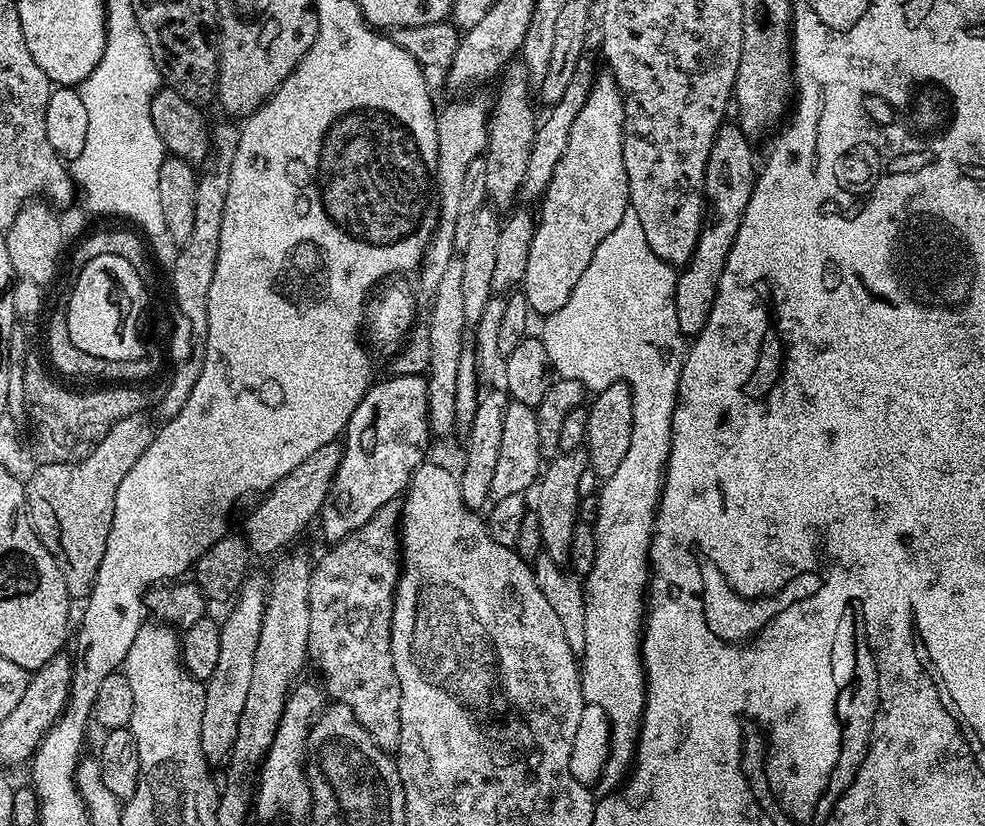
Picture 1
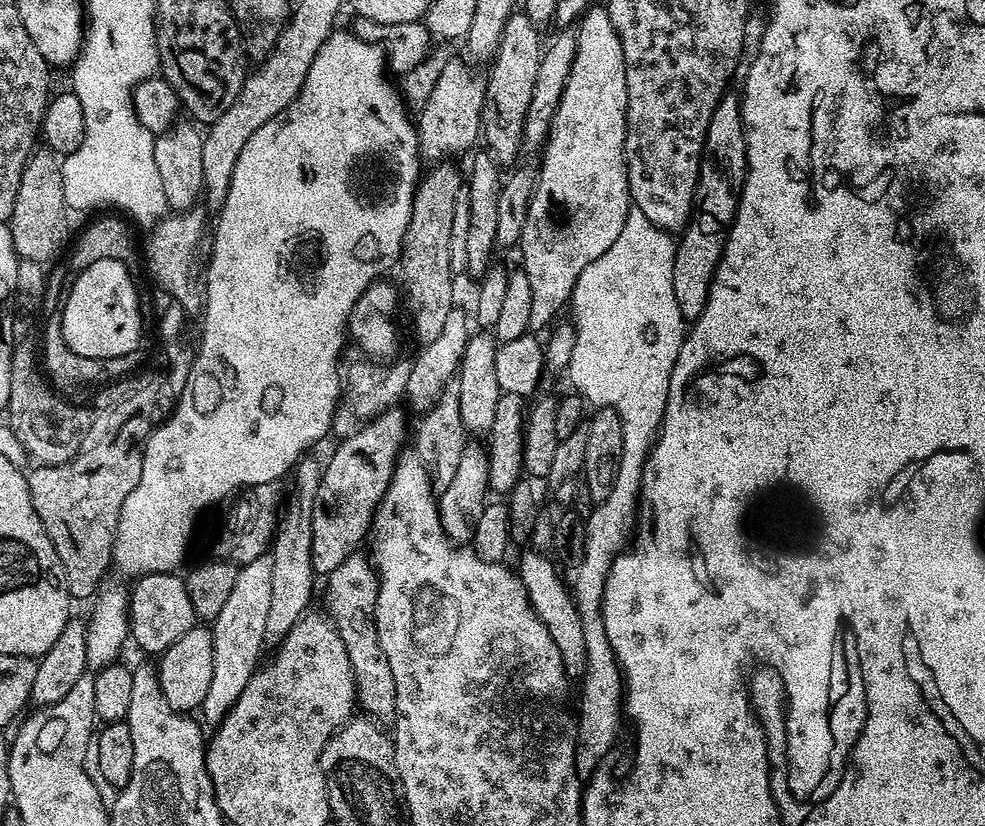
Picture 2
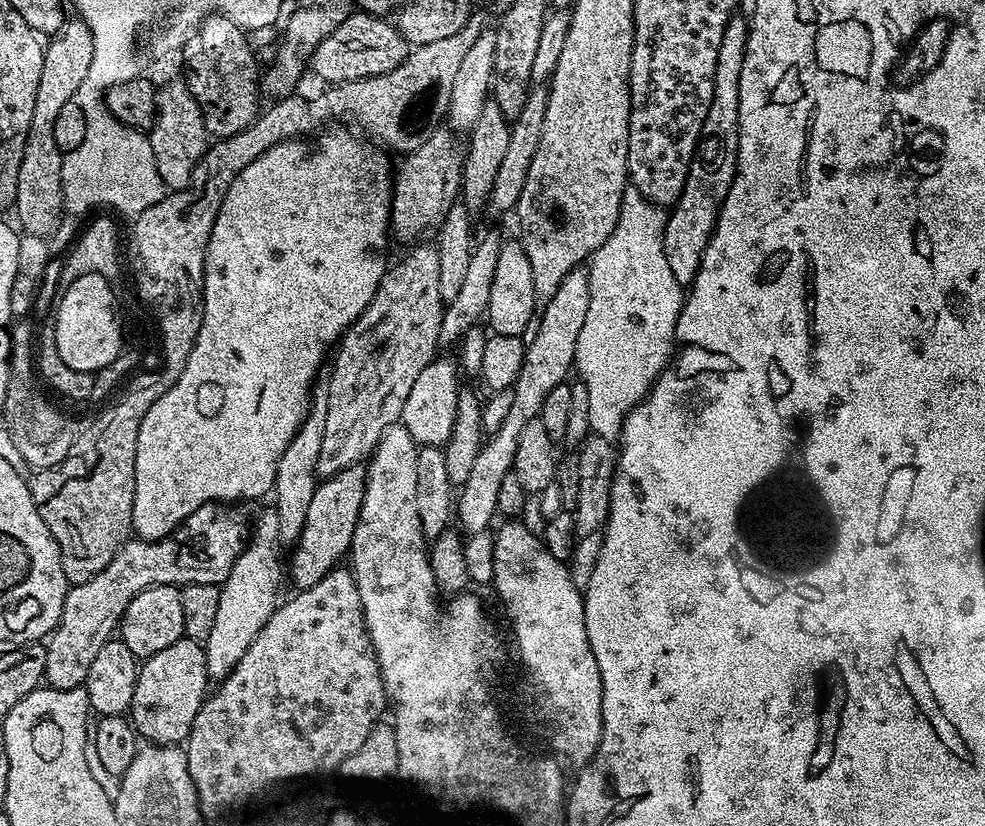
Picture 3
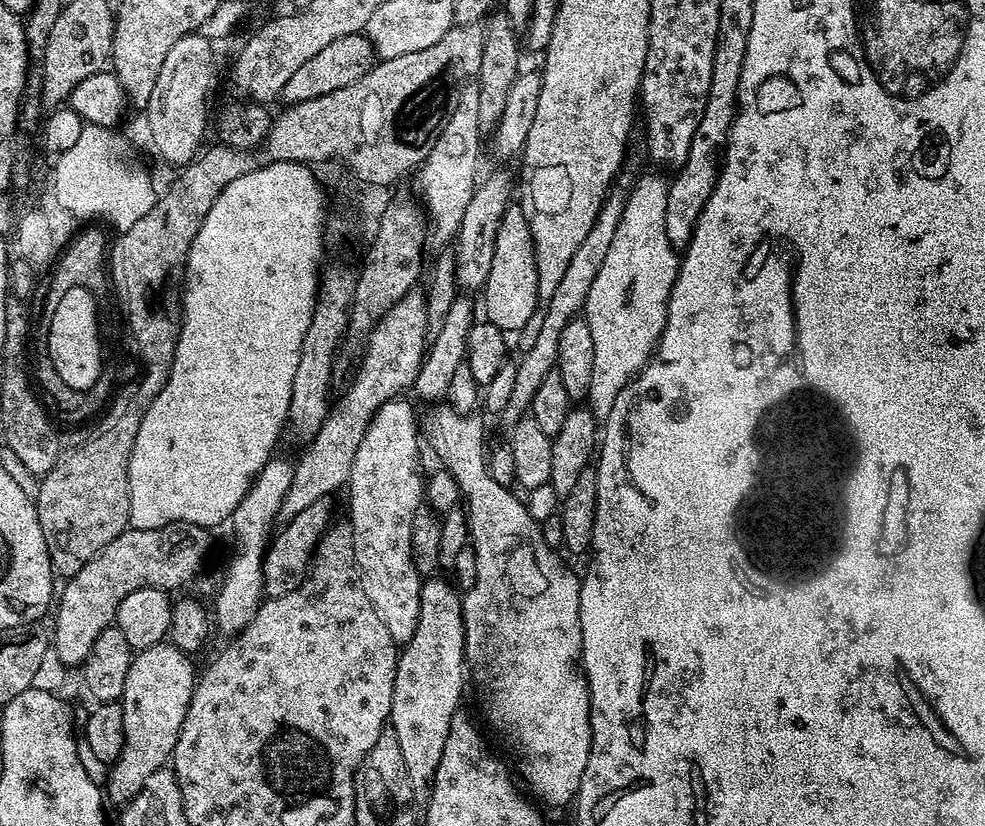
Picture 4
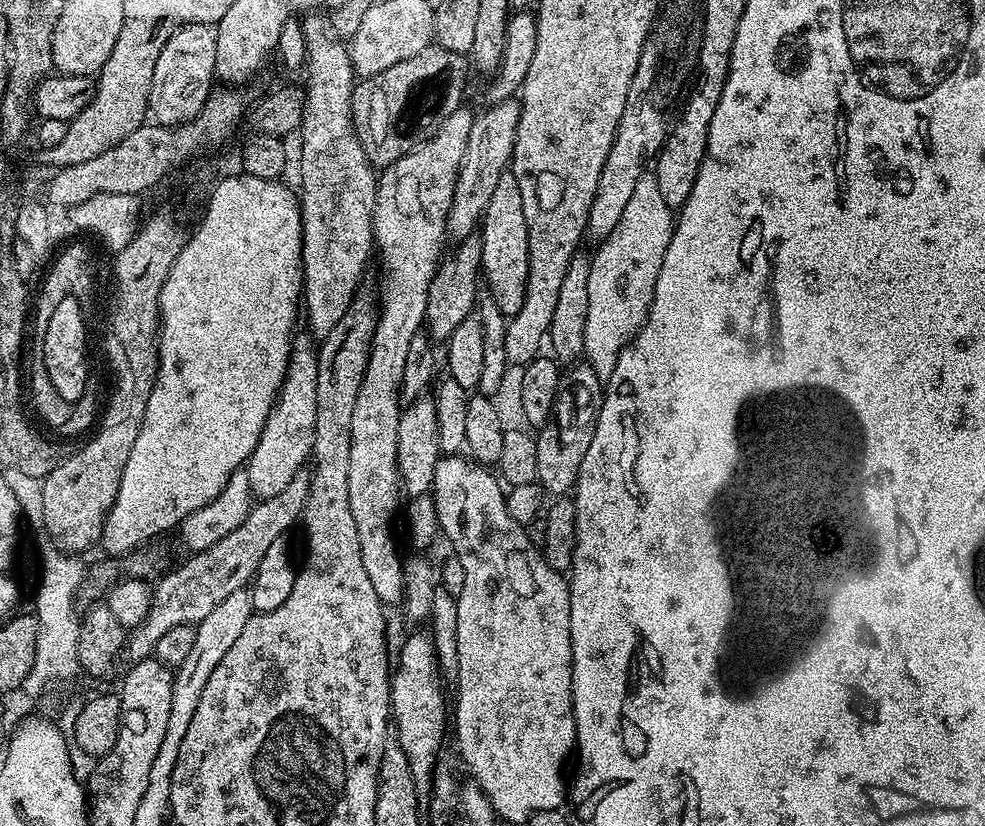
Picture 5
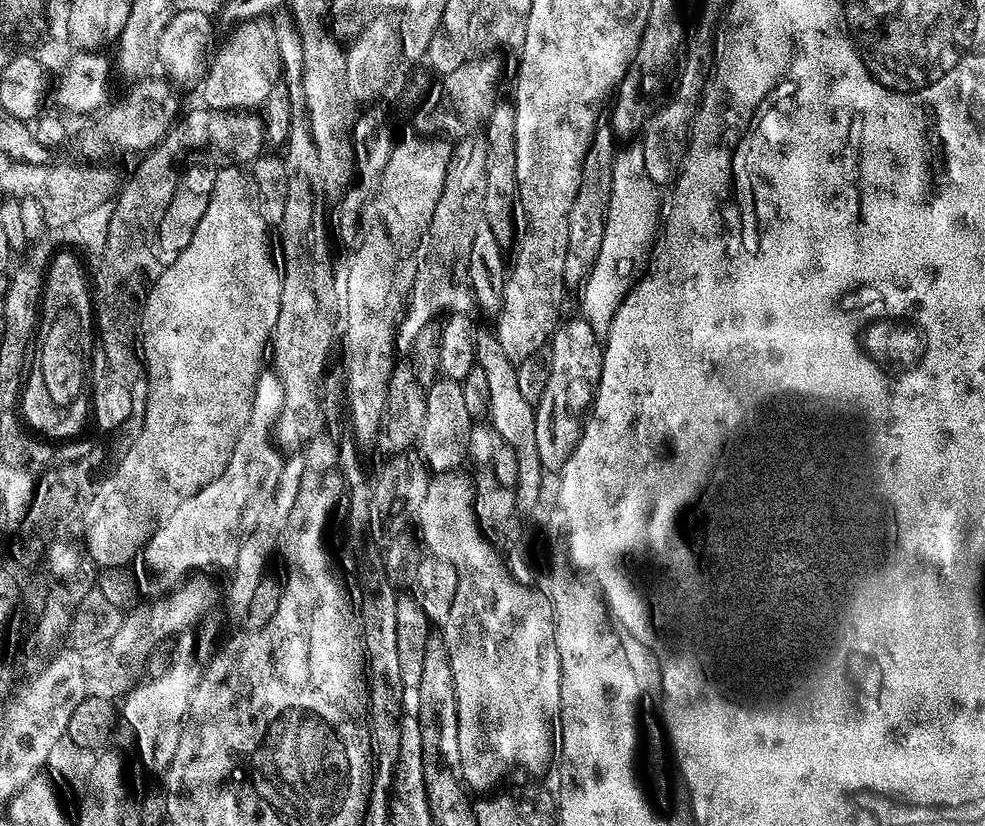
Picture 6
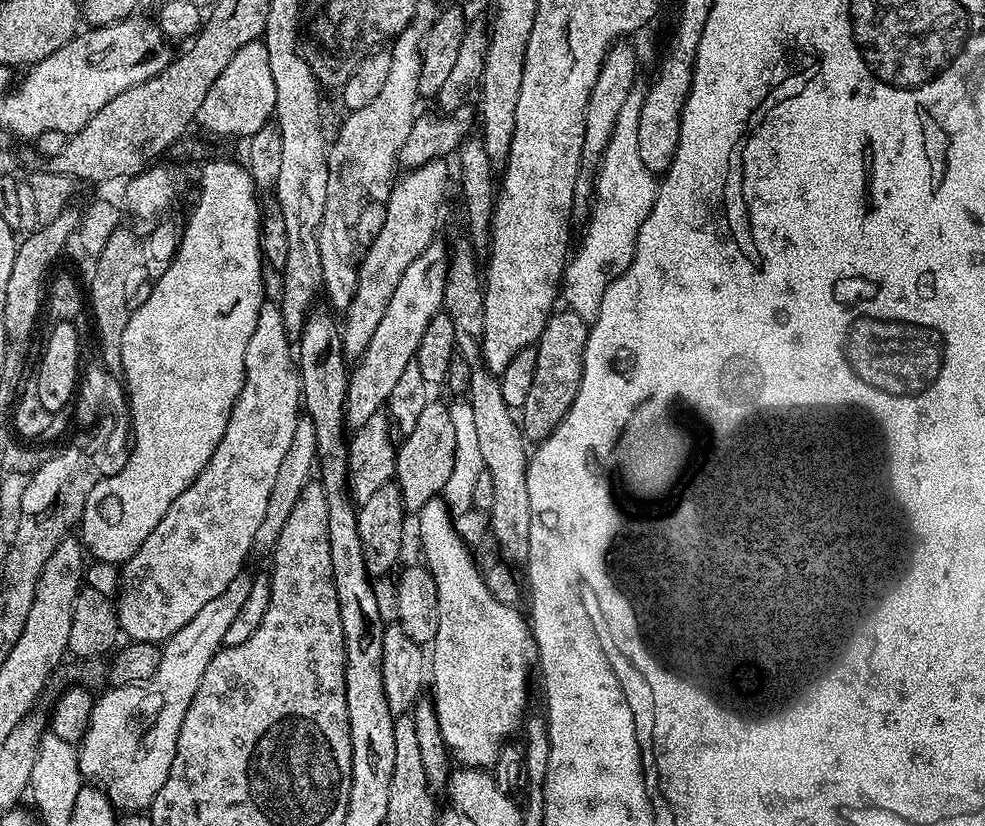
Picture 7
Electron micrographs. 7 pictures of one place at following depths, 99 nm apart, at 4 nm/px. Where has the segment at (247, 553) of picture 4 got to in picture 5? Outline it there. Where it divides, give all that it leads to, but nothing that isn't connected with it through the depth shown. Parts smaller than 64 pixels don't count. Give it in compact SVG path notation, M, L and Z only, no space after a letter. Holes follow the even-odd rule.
M295 341L290 352L288 372L276 394L272 413L266 418L262 434L248 458L246 471L250 490L257 501L274 498L309 463L314 442L314 418L318 410L318 370L316 369L316 352L306 341Z

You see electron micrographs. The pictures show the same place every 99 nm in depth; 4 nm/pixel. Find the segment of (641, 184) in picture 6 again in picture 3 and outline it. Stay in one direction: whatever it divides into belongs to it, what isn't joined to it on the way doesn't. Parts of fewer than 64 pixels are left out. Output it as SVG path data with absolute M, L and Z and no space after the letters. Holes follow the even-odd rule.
M631 186L624 189L622 194L622 206L618 210L618 222L614 226L614 234L610 234L610 238L606 238L606 242L596 253L590 258L587 265L588 277L590 278L590 311L586 314L586 322L582 326L582 334L578 334L578 346L576 347L576 363L575 371L579 379L584 382L588 394L590 394L590 418L594 424L595 431L600 434L616 434L624 426L624 417L647 396L652 385L660 376L661 372L668 367L670 357L674 352L674 345L677 343L676 323L680 317L680 310L684 306L686 299L682 286L674 278L674 274L670 270L670 265L666 262L666 254L664 253L664 221L666 212L659 204L652 204L641 194L637 188Z

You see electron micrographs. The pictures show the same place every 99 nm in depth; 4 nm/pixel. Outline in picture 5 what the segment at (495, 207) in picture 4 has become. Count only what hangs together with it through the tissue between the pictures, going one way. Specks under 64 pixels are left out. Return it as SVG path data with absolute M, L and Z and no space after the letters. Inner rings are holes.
M473 234L464 237L455 245L456 249L452 252L452 257L445 259L439 265L430 282L428 291L428 301L426 302L426 332L433 341L446 342L454 330L465 318L473 315L474 305L478 300L478 291L476 292L476 283L479 285L482 280L482 242L479 235Z

